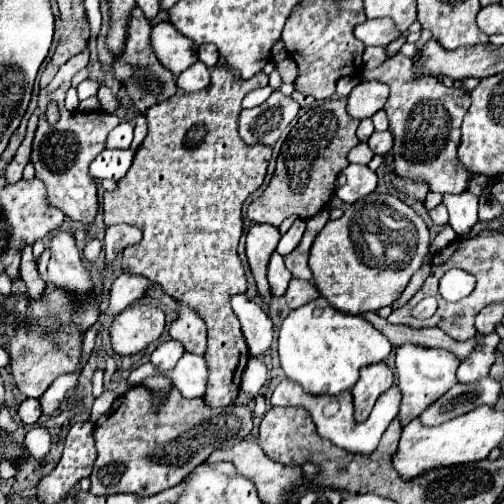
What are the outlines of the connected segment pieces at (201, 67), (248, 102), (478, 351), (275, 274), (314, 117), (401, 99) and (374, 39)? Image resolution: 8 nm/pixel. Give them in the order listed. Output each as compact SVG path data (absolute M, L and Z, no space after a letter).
M195 62L185 72L179 74L177 86L183 92L197 92L197 90L207 88L209 86L209 68L203 62Z
M265 86L265 88L261 88L261 90L249 92L249 94L243 98L243 108L255 108L255 106L263 104L263 102L271 96L271 92L273 92L271 86Z
M487 334L487 336L477 338L477 346L473 348L471 356L467 356L465 362L461 362L461 366L457 370L459 382L471 384L471 382L487 376L493 360L495 360L499 342L501 342L501 338L497 334Z
M273 252L271 262L269 262L269 286L271 286L271 294L273 296L283 296L287 290L287 284L291 280L291 272L285 268L283 264L283 256L279 252Z
M339 98L315 102L307 108L307 112L297 120L281 146L271 184L257 200L253 200L253 204L249 204L249 220L279 228L281 222L293 214L307 220L325 208L335 192L337 174L349 164L347 152L359 144L355 136L359 120L351 118L345 106L347 98Z
M401 54L391 56L381 66L369 70L367 80L385 82L391 88L385 112L389 118L389 132L395 138L395 172L403 178L425 180L431 192L461 194L469 188L471 172L457 160L459 128L465 112L469 110L469 92L461 88L449 88L437 78L413 78L413 62Z
M377 18L377 20L367 20L355 28L355 36L365 44L365 46L387 46L393 40L401 36L393 20L389 18Z

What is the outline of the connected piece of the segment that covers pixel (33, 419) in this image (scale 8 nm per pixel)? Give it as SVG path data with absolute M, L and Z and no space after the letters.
M27 398L21 406L19 406L19 418L21 418L21 422L23 424L29 424L29 426L33 426L33 424L37 424L37 420L39 420L39 416L41 416L41 406L39 406L39 400L35 400L35 398Z

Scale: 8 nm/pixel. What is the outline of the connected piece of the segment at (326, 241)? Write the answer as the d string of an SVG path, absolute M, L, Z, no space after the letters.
M369 194L345 206L345 214L329 220L317 234L309 268L321 296L343 314L375 312L391 306L407 288L429 252L429 230L423 218L393 194Z

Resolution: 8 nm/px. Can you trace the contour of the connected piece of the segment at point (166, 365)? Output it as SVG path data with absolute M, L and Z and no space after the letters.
M169 340L159 344L153 354L151 354L151 364L155 364L161 370L171 370L173 364L177 364L177 360L183 356L183 344L177 340Z

